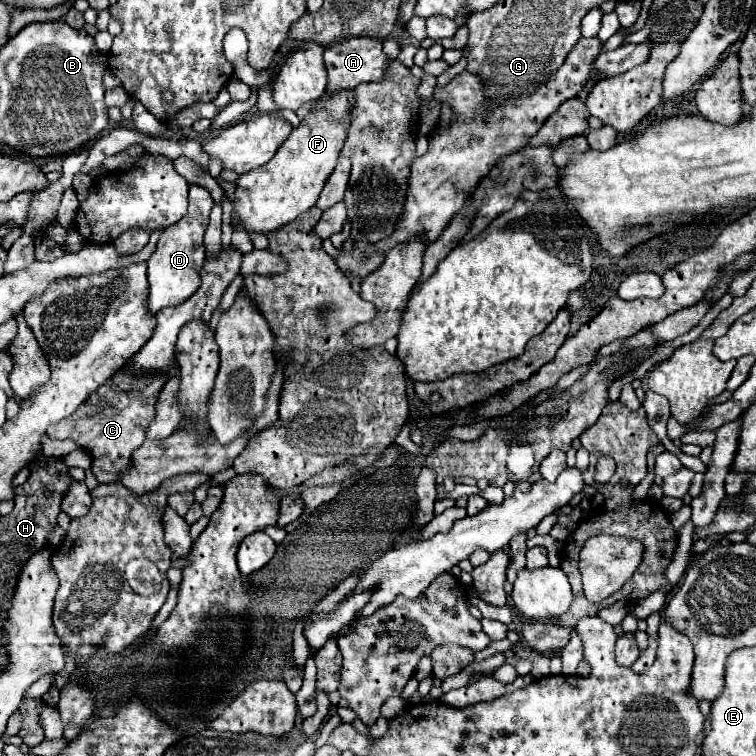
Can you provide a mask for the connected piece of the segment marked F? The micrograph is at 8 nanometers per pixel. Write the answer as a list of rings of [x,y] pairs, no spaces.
[[[354,90],[326,92],[318,100],[316,108],[306,114],[300,126],[292,130],[288,140],[278,148],[276,156],[268,164],[238,178],[236,202],[232,204],[234,212],[242,218],[242,228],[246,232],[274,232],[316,204],[344,146],[354,102]]]

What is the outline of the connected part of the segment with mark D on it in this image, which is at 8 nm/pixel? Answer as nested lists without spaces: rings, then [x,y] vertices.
[[[192,184],[190,186],[190,206],[186,216],[166,228],[160,234],[156,252],[148,260],[148,282],[150,282],[150,296],[148,296],[148,308],[150,314],[156,314],[158,310],[166,306],[176,306],[184,300],[188,300],[200,286],[200,270],[206,260],[206,248],[204,248],[204,232],[208,226],[208,216],[214,206],[214,200],[210,192],[202,186]]]

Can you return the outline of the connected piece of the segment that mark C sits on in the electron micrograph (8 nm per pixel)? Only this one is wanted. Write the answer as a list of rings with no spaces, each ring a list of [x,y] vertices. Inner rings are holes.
[[[148,372],[146,376],[140,376],[132,380],[132,390],[124,392],[120,390],[114,380],[106,380],[94,394],[88,396],[84,404],[80,404],[78,412],[68,416],[66,420],[52,424],[48,428],[50,438],[70,438],[80,448],[86,448],[92,456],[92,472],[96,474],[98,482],[118,482],[120,474],[126,472],[132,466],[132,452],[144,442],[146,428],[156,416],[156,400],[166,384],[168,374],[166,372]]]

